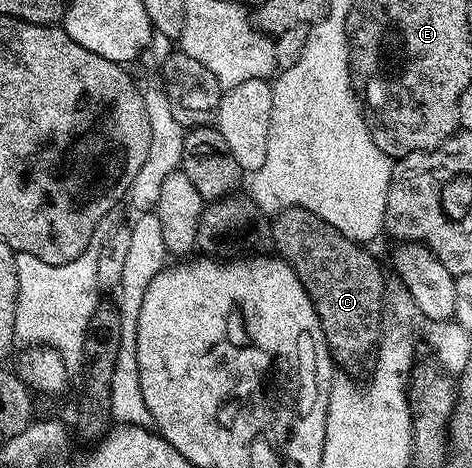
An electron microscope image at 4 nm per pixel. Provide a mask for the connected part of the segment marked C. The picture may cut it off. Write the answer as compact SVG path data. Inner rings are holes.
M305 208L281 210L270 219L270 241L275 242L278 257L284 258L297 272L305 292L313 300L313 308L321 320L325 340L331 349L331 357L343 366L355 366L376 353L383 323L383 270L379 262L370 254L366 245L347 238L335 226L330 226L324 218Z

